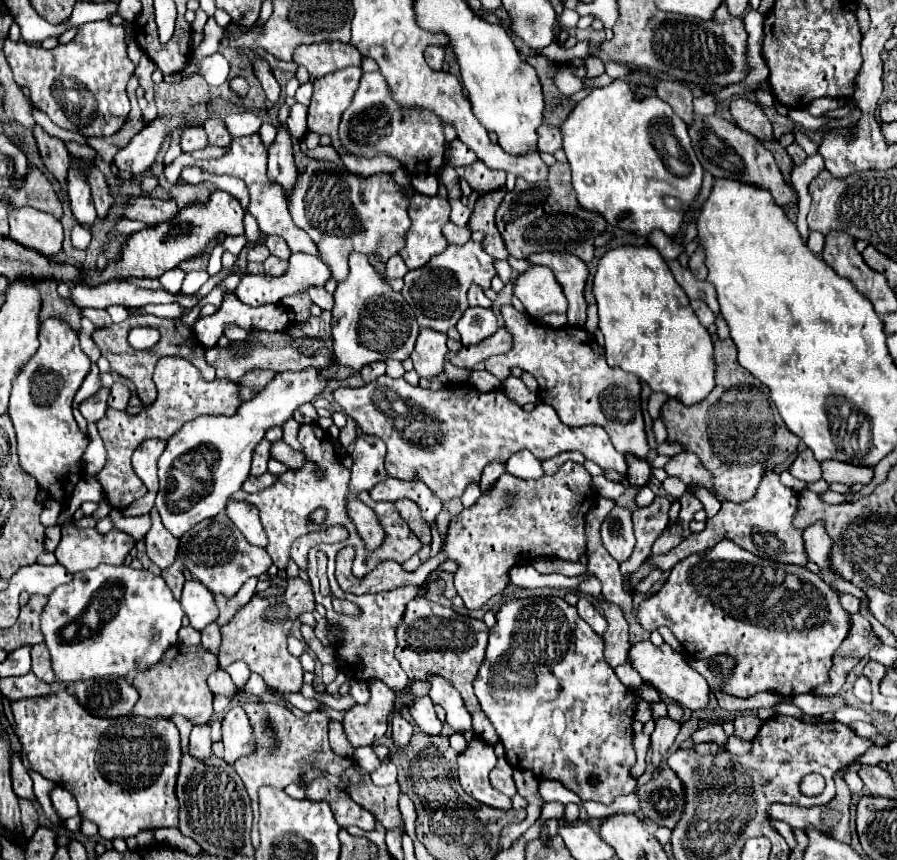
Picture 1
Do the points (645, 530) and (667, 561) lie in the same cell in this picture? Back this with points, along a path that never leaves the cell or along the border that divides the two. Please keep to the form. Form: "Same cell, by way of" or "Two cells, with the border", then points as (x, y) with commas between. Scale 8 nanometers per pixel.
Two cells, with the border (623, 577), (629, 576), (630, 574), (632, 574), (632, 572), (635, 572), (652, 555)

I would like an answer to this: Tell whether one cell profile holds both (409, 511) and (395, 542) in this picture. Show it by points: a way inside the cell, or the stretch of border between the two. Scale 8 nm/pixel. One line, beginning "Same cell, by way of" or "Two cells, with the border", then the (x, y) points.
Two cells, with the border (395, 503), (400, 516), (406, 521), (410, 530), (418, 537), (418, 540), (421, 540), (423, 545)

